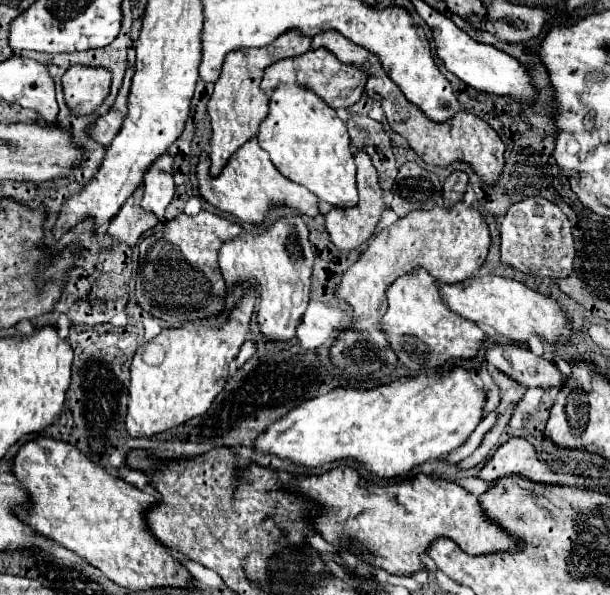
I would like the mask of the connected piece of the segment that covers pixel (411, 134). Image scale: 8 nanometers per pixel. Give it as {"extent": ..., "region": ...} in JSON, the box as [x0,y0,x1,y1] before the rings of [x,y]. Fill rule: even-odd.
{"extent":[313,29,505,183],"region":[[[333,29],[315,35],[313,37],[313,47],[315,49],[325,47],[333,55],[337,55],[337,59],[341,59],[343,63],[355,63],[363,71],[369,73],[365,93],[371,99],[377,99],[381,103],[391,129],[397,131],[399,135],[403,135],[407,139],[407,143],[411,145],[411,149],[425,163],[445,167],[445,165],[453,163],[455,159],[461,159],[461,161],[467,161],[469,165],[473,165],[473,171],[477,175],[481,175],[481,179],[485,183],[495,183],[499,179],[503,163],[505,163],[505,159],[503,159],[505,145],[499,139],[499,135],[495,133],[495,129],[491,129],[489,123],[481,121],[477,115],[469,113],[467,109],[461,109],[459,115],[455,115],[455,119],[449,119],[449,123],[431,123],[431,119],[425,119],[425,115],[421,115],[421,111],[417,111],[417,107],[413,107],[413,103],[409,103],[401,95],[401,89],[385,75],[377,55],[373,55],[371,51],[365,51],[365,47],[357,47],[355,43],[349,43],[349,39],[345,39],[341,33],[337,33]]]}

